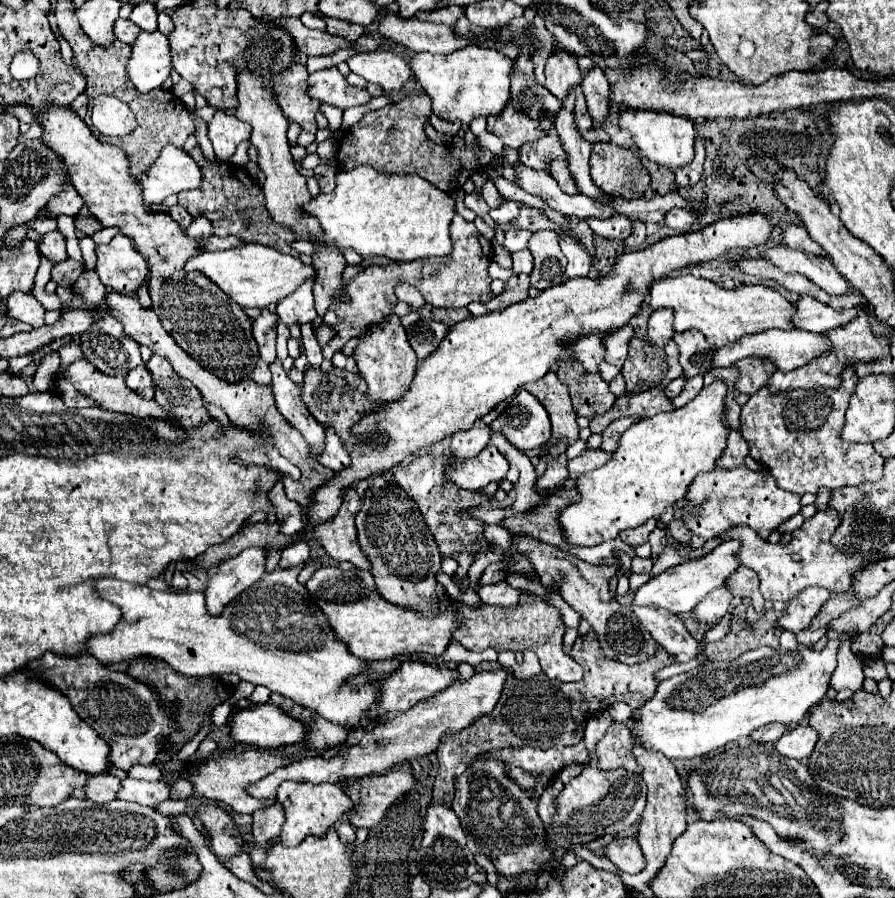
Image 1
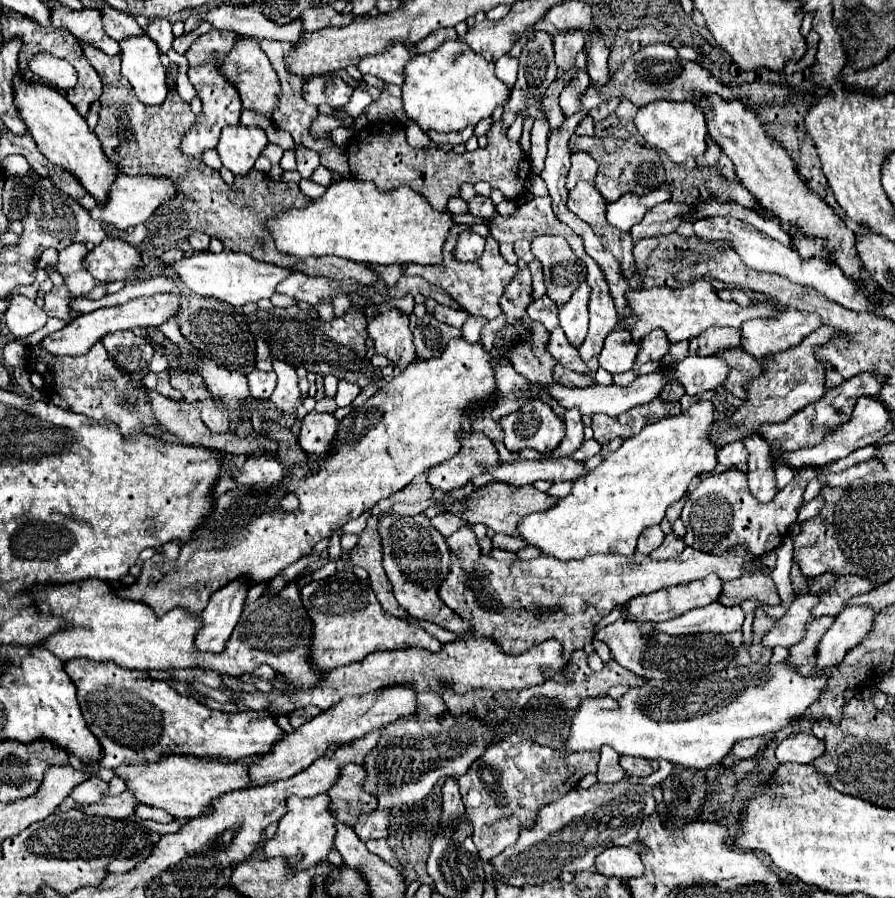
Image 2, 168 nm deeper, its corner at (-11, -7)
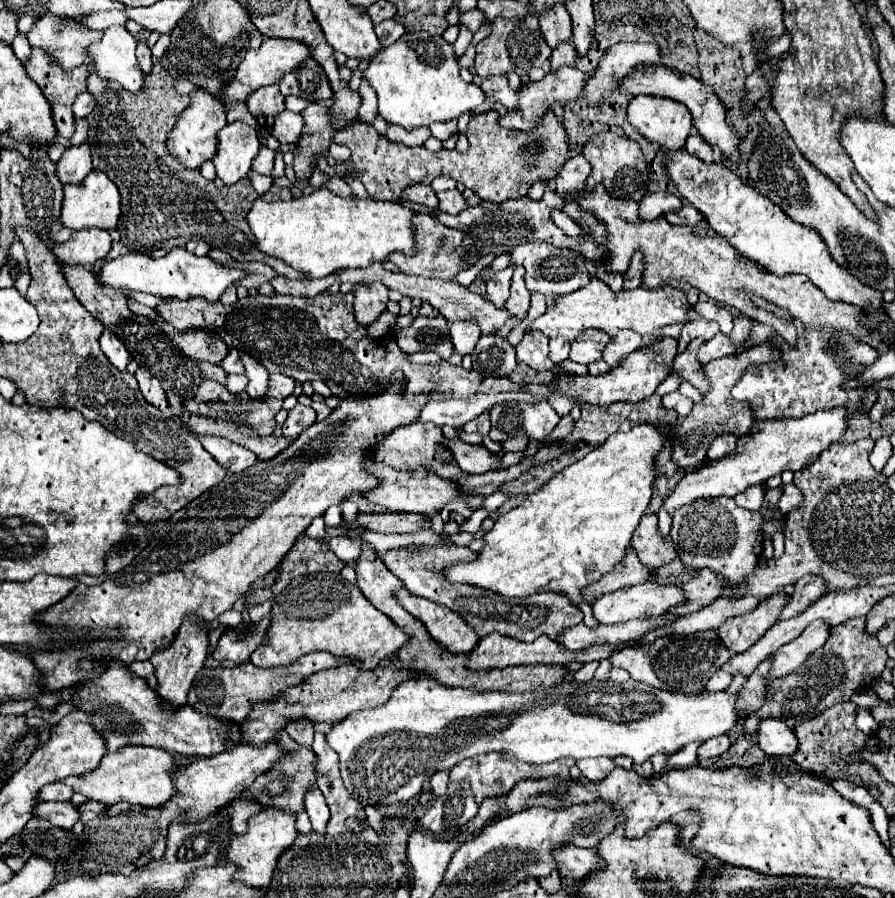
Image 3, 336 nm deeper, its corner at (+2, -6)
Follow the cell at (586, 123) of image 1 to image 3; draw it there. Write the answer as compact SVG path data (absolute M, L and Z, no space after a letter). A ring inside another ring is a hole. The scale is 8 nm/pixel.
M620 42L604 52L590 82L586 82L586 96L590 102L598 102L606 92L618 90L618 80L632 72L636 64L660 64L658 46Z

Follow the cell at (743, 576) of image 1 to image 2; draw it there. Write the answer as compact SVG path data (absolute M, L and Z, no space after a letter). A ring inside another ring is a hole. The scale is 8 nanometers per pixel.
M743 575L739 579L727 581L719 601L723 605L741 605L745 599L755 599L765 605L779 605L779 593L769 575Z

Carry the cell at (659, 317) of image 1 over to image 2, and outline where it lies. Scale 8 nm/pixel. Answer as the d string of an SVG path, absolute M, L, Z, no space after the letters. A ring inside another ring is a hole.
M653 329L647 337L643 337L641 347L639 347L639 355L635 359L633 369L637 371L639 365L643 365L647 361L659 361L659 359L663 359L663 355L669 351L669 347L671 347L671 343L667 339L667 333L659 331L659 329Z

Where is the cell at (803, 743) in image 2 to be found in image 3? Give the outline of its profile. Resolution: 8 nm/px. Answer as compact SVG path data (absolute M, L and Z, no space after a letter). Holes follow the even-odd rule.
M764 718L758 726L758 746L770 756L790 756L794 750L798 750L798 740L794 738L794 732L780 720Z

